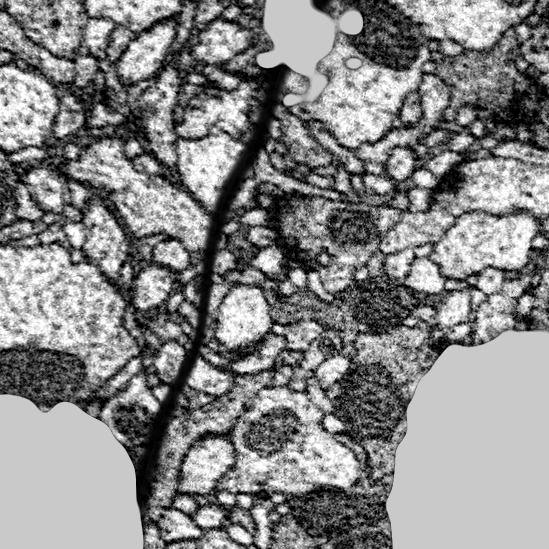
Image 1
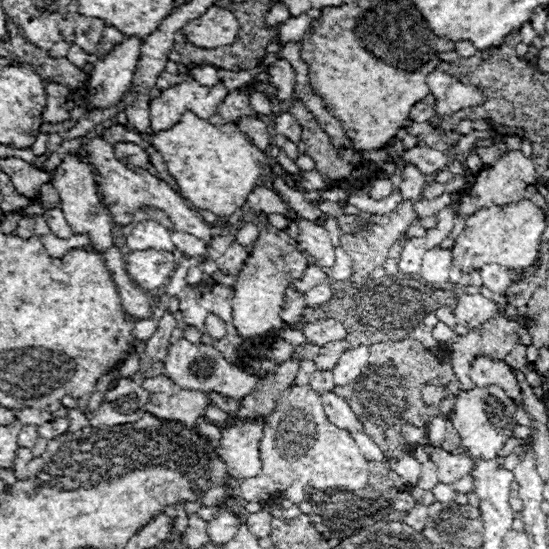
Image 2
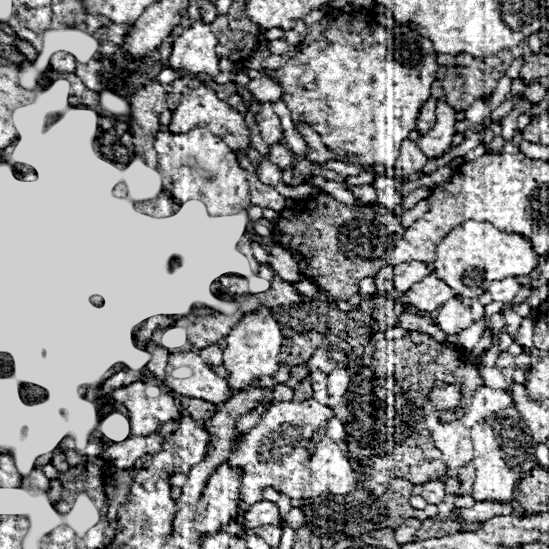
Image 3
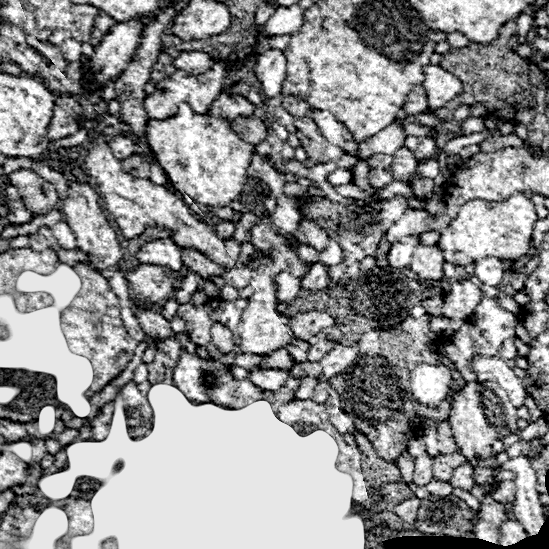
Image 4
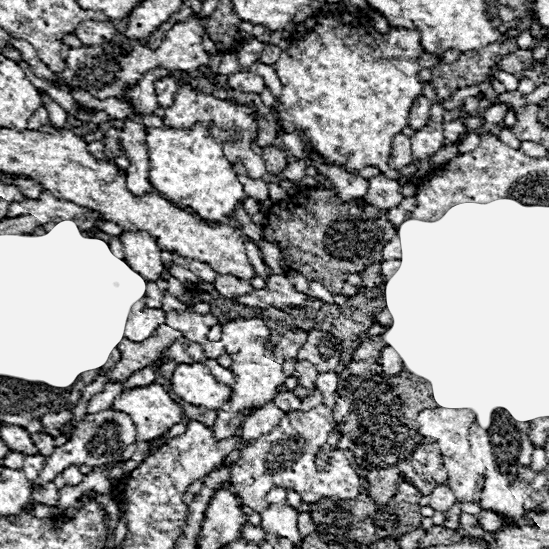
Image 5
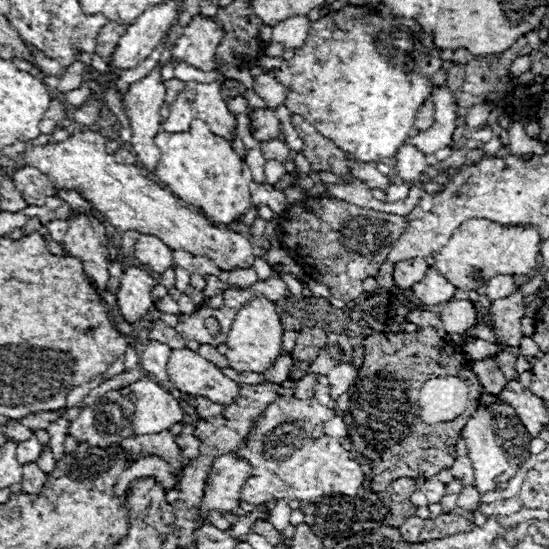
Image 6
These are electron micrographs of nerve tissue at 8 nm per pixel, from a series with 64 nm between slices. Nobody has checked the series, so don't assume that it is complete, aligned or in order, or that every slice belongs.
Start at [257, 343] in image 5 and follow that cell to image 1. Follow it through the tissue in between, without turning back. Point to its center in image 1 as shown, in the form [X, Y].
[244, 318]

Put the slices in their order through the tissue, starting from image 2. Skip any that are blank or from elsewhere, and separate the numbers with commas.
2, 4, 1, 6, 3, 5

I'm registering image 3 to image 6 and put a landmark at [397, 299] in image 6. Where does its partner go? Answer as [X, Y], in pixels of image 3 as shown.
[397, 299]

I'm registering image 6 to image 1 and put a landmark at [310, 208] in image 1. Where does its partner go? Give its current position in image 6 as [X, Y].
[326, 215]

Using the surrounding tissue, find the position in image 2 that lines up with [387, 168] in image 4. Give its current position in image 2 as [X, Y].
[394, 179]

